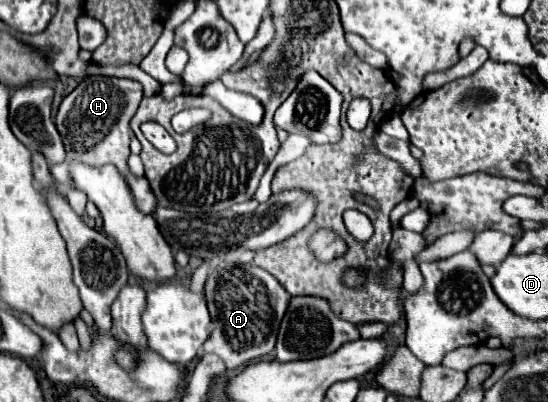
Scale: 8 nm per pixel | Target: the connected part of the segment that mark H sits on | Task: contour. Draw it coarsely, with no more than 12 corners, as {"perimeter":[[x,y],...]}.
{"perimeter":[[88,76],[62,100],[68,160],[114,164],[136,208],[156,200],[128,172],[136,80]]}

